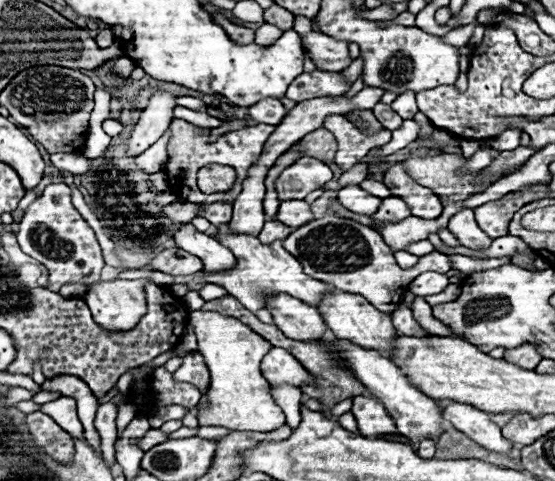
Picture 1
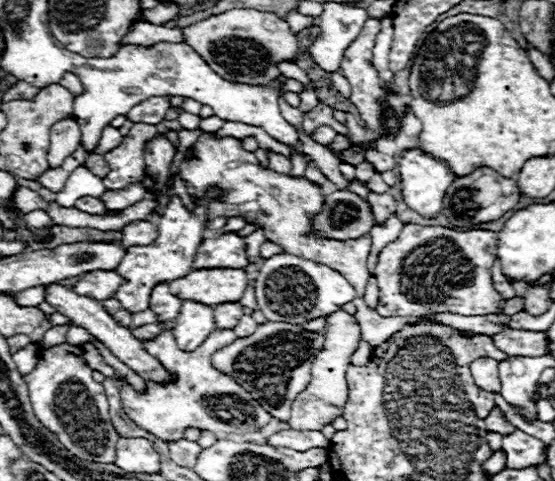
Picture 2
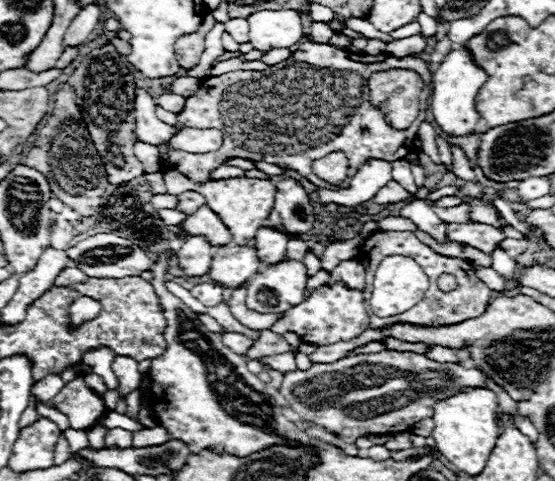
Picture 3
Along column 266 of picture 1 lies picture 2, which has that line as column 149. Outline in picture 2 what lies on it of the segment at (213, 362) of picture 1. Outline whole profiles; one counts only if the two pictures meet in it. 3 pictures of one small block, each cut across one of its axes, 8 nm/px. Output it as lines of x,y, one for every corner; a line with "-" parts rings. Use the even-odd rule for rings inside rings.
216,328
206,342
196,348
194,352
182,352
178,350
172,330
164,330
158,338
152,342
144,342
144,348
160,360
160,364
166,370
172,370
176,374
176,382
168,386
158,386
156,382
146,382
146,394
136,394
128,384
120,382
120,396
124,412
144,430
152,432
156,438
164,442
174,442
184,438
186,428
198,428
198,430
210,430
210,432
232,432
232,434
248,434
258,432
262,426
270,422
270,414
232,378
220,374
210,364
210,354
220,350
222,346
228,346
236,340
234,330
220,330

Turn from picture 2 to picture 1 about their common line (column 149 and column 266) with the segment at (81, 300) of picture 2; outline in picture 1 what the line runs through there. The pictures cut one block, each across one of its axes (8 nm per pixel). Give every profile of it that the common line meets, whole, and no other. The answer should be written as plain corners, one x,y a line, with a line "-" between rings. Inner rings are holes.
272,348
264,358
262,358
262,374
270,384
292,384
292,386
302,386
302,384
312,384
314,378
308,374
308,370
286,350
282,348

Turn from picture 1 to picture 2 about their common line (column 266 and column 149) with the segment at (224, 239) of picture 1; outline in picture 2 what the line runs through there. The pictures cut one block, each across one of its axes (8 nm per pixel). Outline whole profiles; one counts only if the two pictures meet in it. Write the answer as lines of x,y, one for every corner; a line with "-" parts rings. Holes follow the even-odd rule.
210,190
206,194
206,198
202,202
194,202
196,204
196,210
194,214
190,214
178,196
172,196
170,202
168,202
168,210
164,214
164,218
158,222
158,238
148,244
148,246
130,246
128,248
128,254
122,258
120,266
118,266
118,274
122,278
126,278
126,282
116,290
114,298
130,312
130,314
136,314
136,312
144,312
148,310
148,300
150,300
150,292
156,284
162,284
162,282
172,282
176,278
182,278
186,276
188,272
192,272
192,262
194,262
194,254
202,242
202,232
206,230
206,220
208,220
208,214
206,214
206,206
208,206
208,200
210,198
216,198
218,196
218,190

